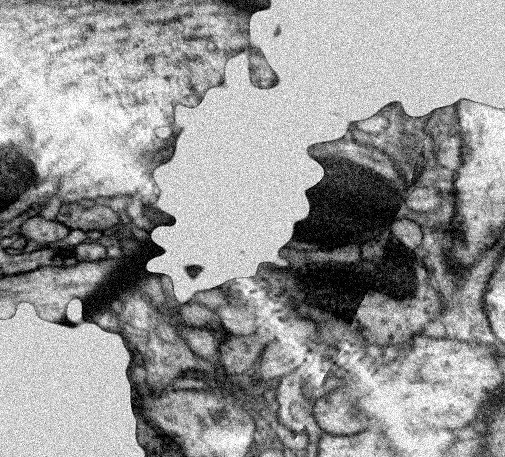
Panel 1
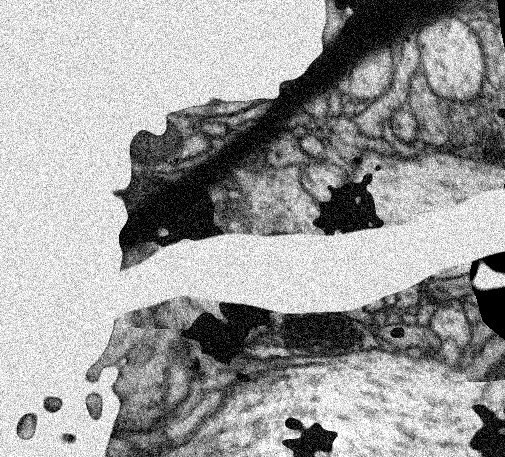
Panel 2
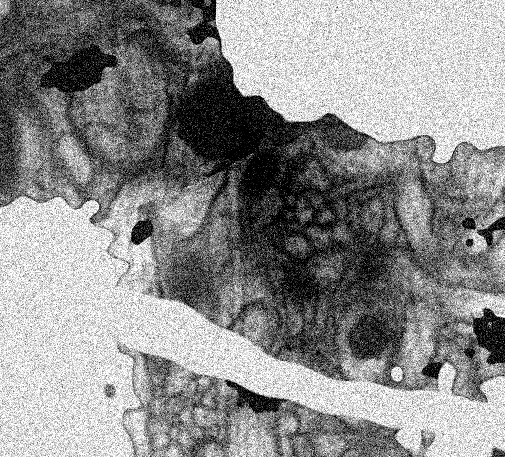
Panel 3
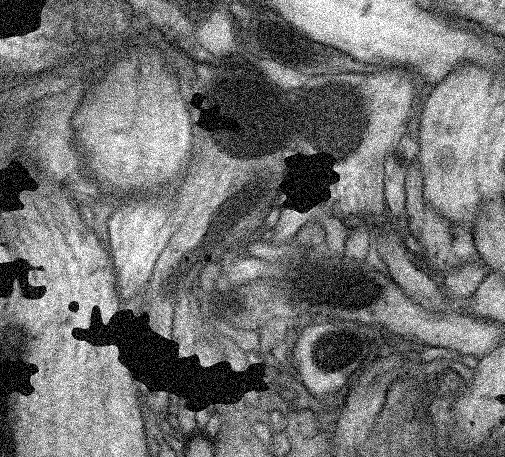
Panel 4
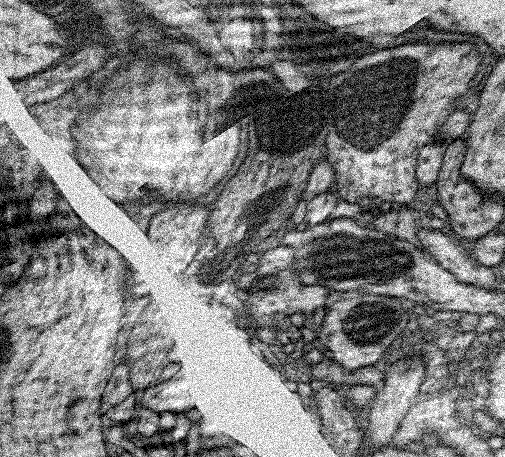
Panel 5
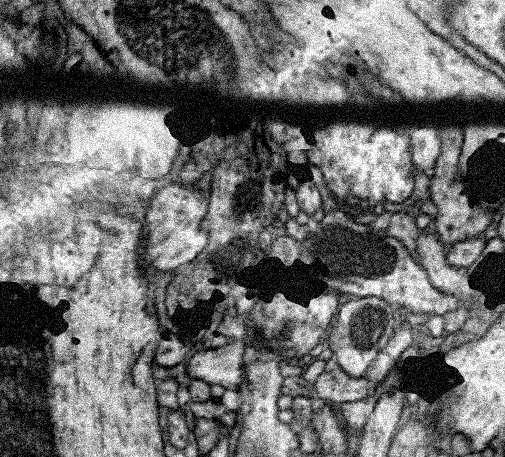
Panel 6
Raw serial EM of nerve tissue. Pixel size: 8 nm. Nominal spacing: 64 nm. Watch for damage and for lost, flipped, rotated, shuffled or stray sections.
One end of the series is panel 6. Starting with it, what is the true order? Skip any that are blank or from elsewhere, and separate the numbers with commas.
6, 5, 4, 3, 2, 1

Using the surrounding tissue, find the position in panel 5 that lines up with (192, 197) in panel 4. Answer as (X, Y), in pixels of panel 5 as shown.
(234, 194)

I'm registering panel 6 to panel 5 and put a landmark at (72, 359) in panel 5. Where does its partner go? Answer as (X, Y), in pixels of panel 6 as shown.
(114, 317)

